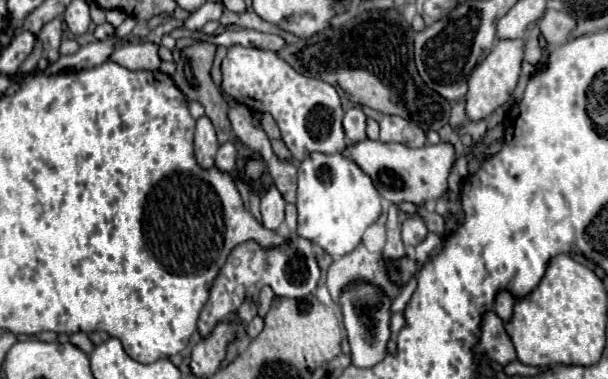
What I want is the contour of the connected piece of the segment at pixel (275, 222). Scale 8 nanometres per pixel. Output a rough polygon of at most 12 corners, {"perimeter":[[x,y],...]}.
{"perimeter":[[276,186],[262,192],[260,212],[268,230],[284,222],[286,202]]}

